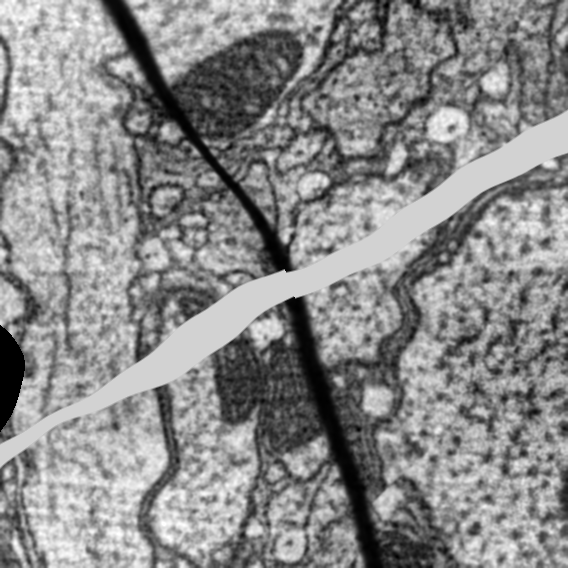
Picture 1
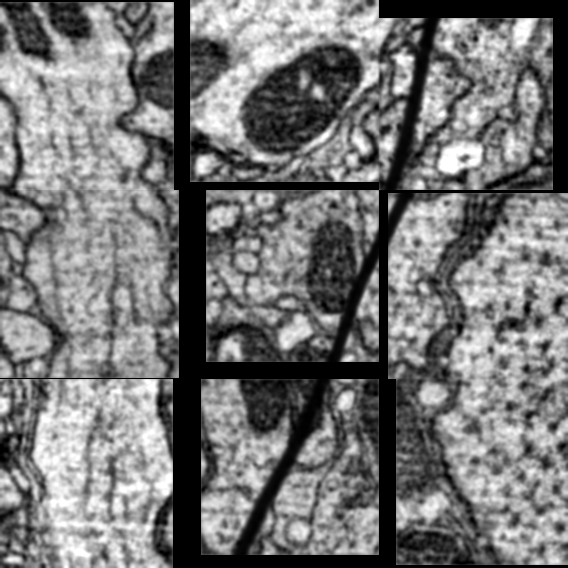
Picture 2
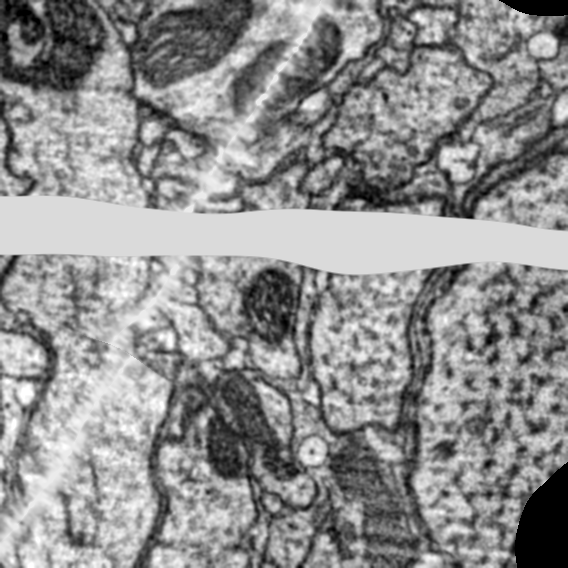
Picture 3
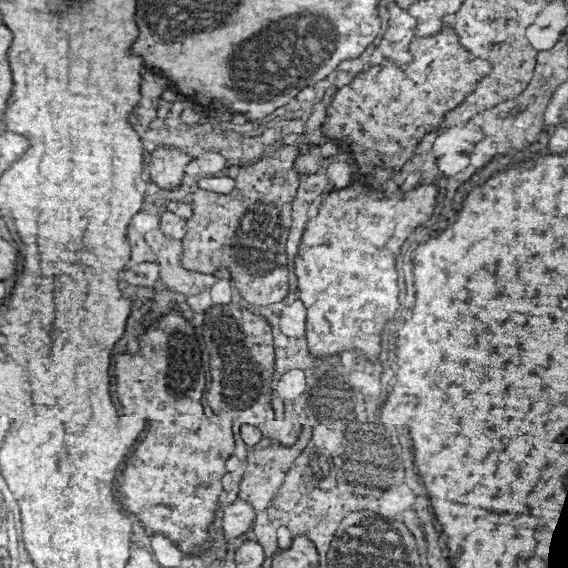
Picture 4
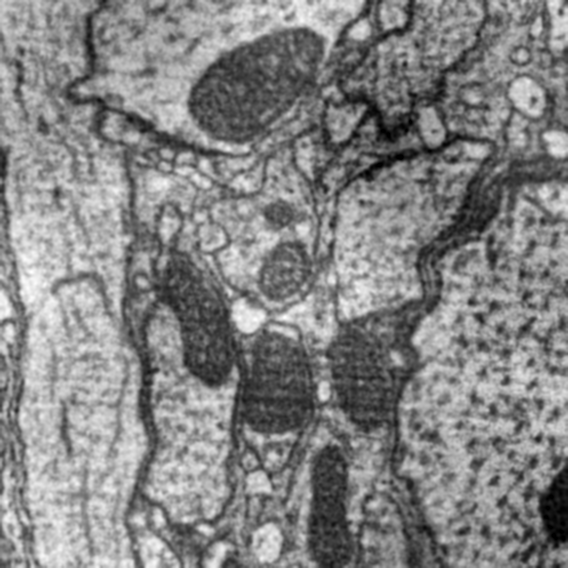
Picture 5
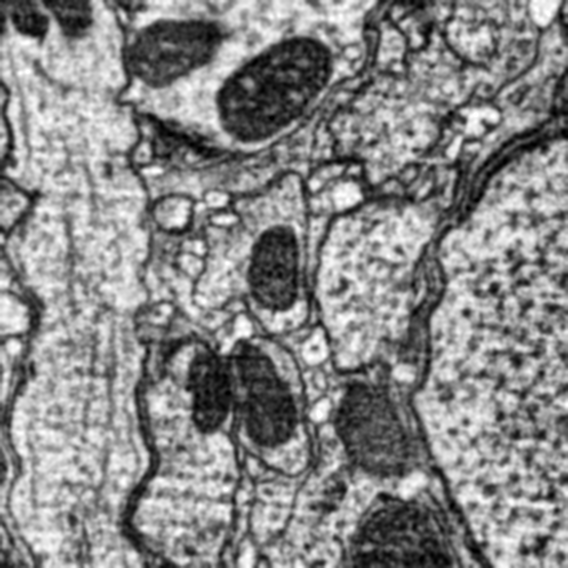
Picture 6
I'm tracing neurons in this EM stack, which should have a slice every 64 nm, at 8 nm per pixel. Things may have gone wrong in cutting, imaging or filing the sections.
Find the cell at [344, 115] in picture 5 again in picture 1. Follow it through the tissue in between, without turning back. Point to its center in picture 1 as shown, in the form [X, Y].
[305, 148]

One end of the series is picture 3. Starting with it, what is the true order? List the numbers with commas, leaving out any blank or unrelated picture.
3, 4, 6, 2, 1, 5

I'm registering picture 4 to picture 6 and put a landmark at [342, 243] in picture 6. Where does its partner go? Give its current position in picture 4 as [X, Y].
[330, 220]

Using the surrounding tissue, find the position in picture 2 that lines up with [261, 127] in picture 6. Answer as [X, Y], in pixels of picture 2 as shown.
[294, 135]

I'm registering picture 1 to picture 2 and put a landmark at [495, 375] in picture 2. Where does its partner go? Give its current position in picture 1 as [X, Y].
[445, 385]

